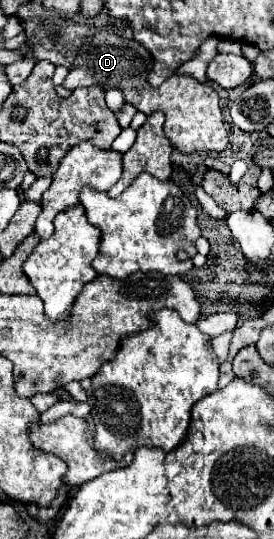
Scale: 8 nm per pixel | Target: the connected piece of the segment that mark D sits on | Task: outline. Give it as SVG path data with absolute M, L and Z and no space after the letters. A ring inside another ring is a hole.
M112 28L100 30L90 42L82 46L82 52L74 60L74 68L64 80L64 88L82 88L82 86L102 86L102 88L120 88L128 104L144 114L152 114L156 110L166 114L166 136L174 148L182 154L198 154L198 152L222 152L228 146L228 134L224 128L224 118L220 110L218 94L194 80L192 76L170 76L162 82L160 88L152 88L146 80L150 70L150 52L142 48L136 40L122 38L120 32Z

